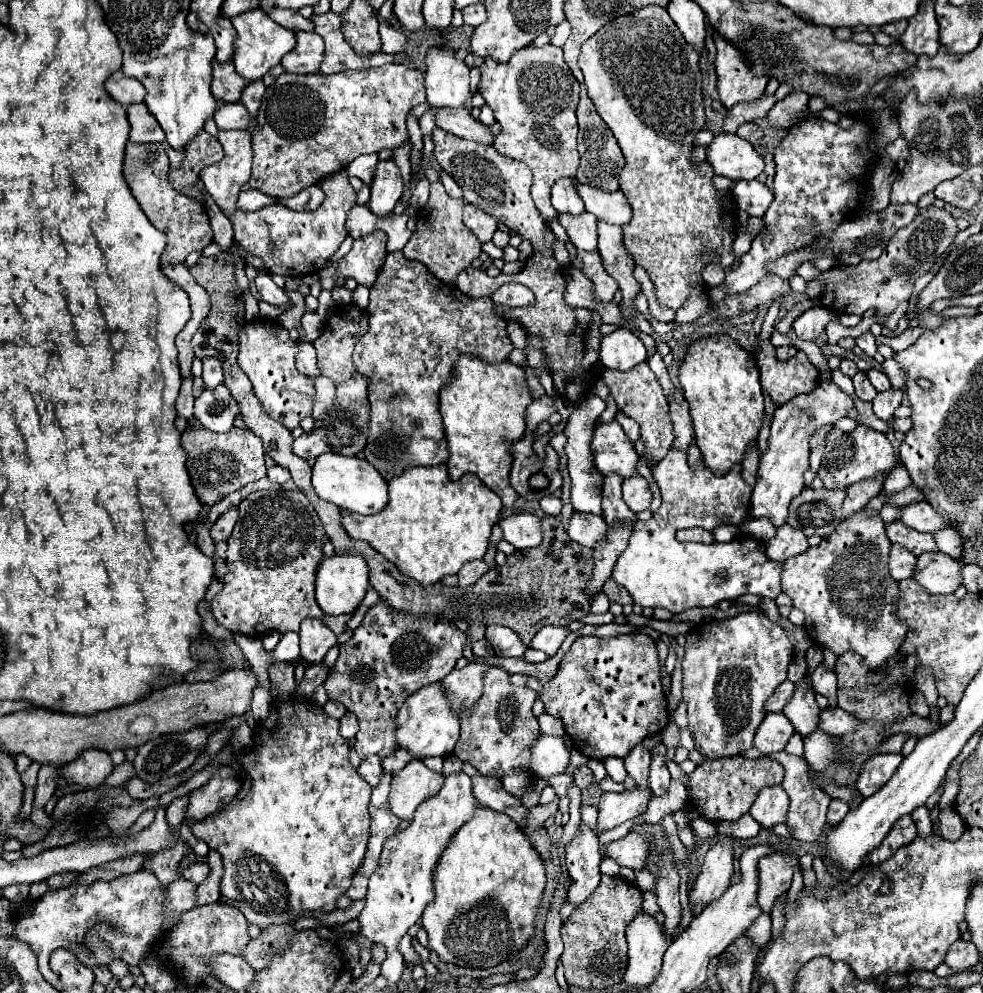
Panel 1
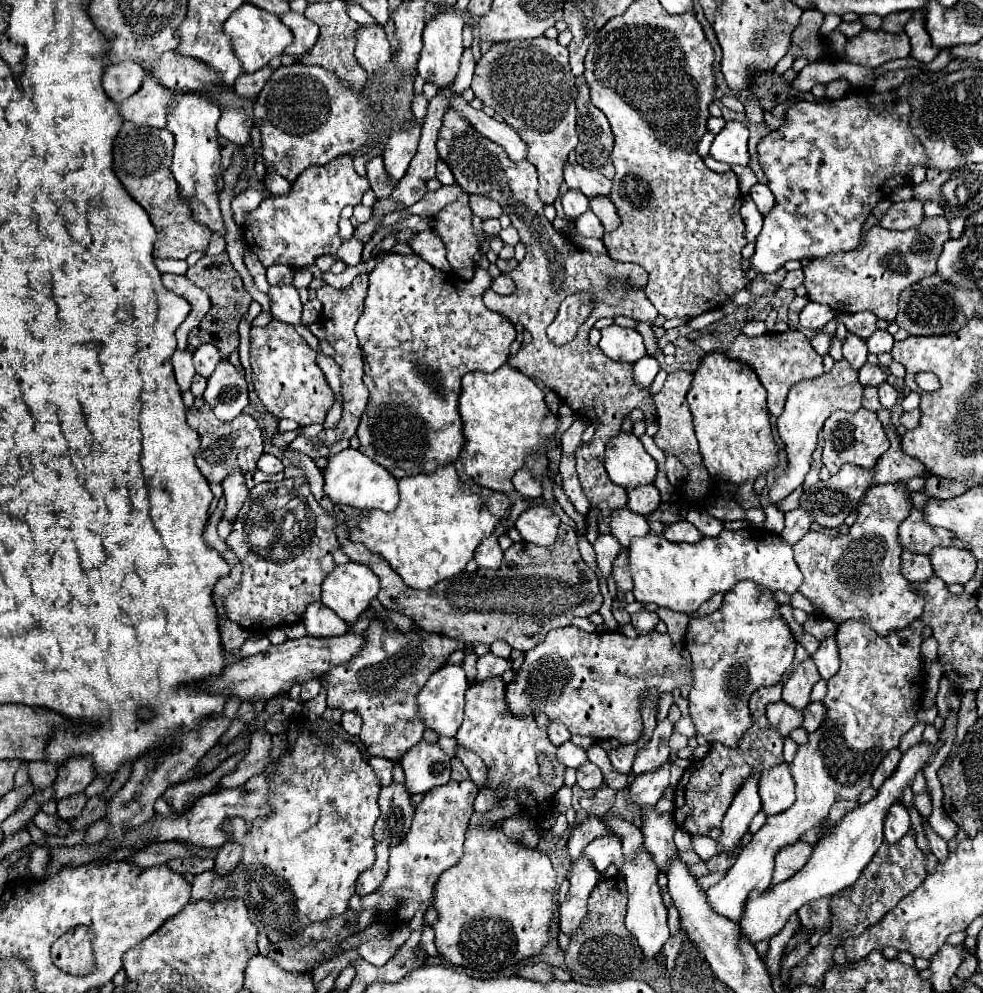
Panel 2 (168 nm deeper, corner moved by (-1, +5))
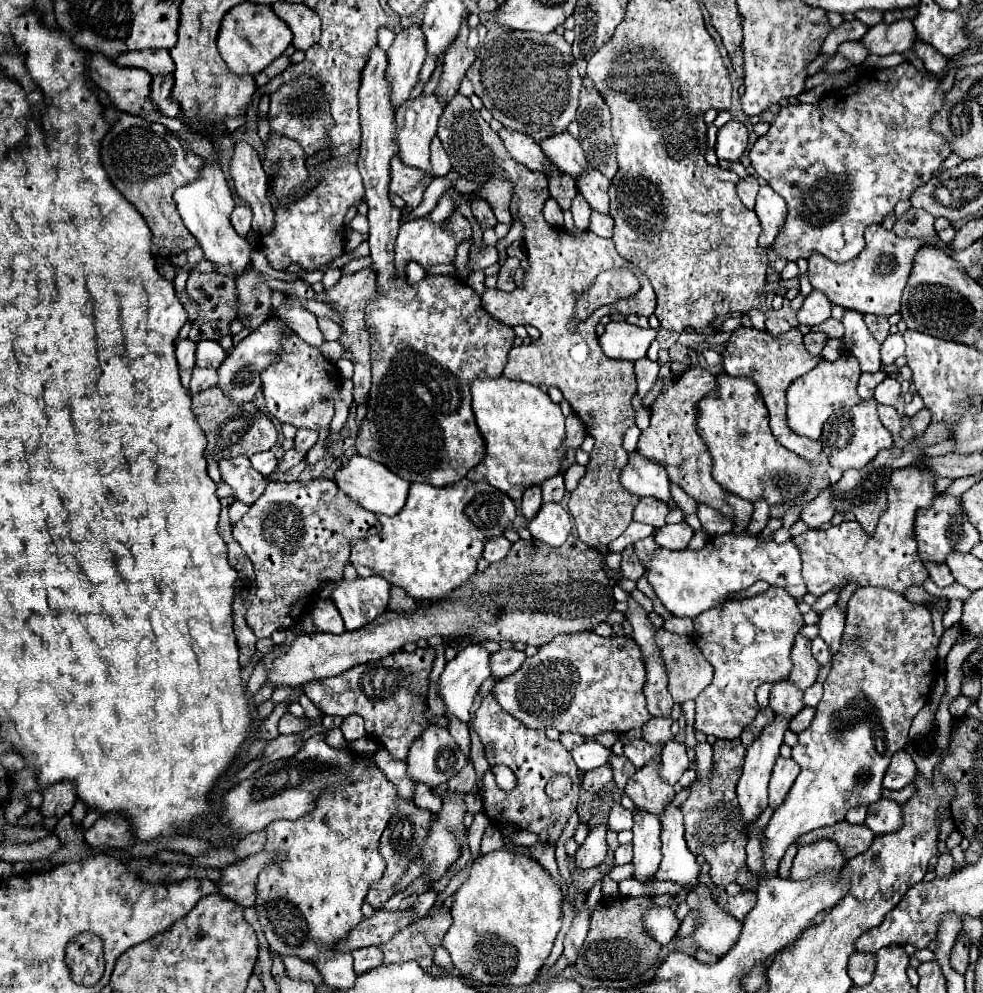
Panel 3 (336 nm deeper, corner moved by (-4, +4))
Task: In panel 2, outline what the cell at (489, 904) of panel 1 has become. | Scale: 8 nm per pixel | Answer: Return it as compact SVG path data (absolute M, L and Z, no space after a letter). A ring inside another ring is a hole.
M468 828L460 862L448 872L440 874L436 882L434 908L438 912L438 918L432 928L436 932L438 952L450 964L488 972L518 964L520 960L538 954L548 942L548 924L554 906L554 886L556 872L544 852L522 846L522 842L514 842L500 828Z

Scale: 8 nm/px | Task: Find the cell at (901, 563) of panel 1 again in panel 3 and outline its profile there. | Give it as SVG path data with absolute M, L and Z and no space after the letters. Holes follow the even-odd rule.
M925 563L927 571L929 571L929 577L931 581L937 585L937 587L949 587L955 583L951 571L947 565L939 565L939 563Z

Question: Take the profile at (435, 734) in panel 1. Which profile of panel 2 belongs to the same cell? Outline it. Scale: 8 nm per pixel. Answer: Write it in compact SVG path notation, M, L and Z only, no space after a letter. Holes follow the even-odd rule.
M444 664L440 670L436 670L416 698L418 714L420 714L420 720L424 722L424 726L434 730L438 736L454 738L462 724L462 718L464 718L466 688L468 688L468 680L466 680L466 674L460 664Z

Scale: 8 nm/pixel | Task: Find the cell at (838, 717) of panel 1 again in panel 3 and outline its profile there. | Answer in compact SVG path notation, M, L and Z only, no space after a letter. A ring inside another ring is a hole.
M805 707L805 709L801 709L799 715L795 715L795 717L791 719L789 729L791 729L793 733L801 733L801 731L805 731L805 729L809 727L813 715L815 715L815 709L813 709L813 707Z

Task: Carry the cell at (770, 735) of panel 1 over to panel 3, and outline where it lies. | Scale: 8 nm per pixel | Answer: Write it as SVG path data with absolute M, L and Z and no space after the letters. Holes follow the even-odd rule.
M789 679L777 681L771 687L771 697L769 697L769 707L787 719L797 715L805 705L803 705L803 691L795 687Z

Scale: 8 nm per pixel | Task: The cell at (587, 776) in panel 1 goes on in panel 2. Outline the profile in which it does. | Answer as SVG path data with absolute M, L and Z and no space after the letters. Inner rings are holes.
M586 762L584 766L580 766L576 770L576 776L578 776L576 782L578 782L578 786L582 790L598 790L604 784L600 768L596 764L592 764L592 762Z

